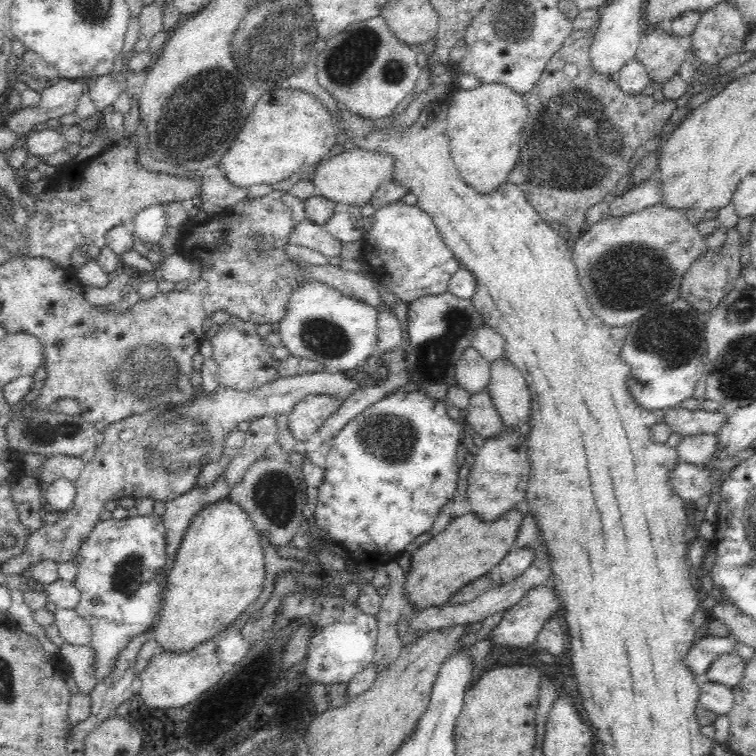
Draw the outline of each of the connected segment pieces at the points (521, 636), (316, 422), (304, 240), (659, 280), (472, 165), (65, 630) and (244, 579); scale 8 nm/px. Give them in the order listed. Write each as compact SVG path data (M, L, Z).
M554 588L531 589L514 606L504 611L499 624L491 630L492 646L526 648L536 640L543 624L563 608Z
M308 395L300 400L287 414L292 442L306 442L340 408L342 402L343 399L330 395Z
M308 218L299 220L294 226L289 243L321 252L327 259L339 256L342 246L340 240L330 235L323 225L316 224Z
M658 204L589 225L570 249L590 309L605 326L614 327L630 326L647 309L680 298L684 273L708 247L684 213Z
M482 83L472 89L459 89L452 94L452 100L447 104L447 137L449 151L455 167L461 177L480 194L488 194L498 185L506 182L508 173L518 160L518 144L521 132L528 118L528 107L523 93L514 92L502 83Z
M57 609L54 614L54 623L64 642L74 646L89 645L94 631L90 623L82 618L75 609Z
M226 497L220 502L215 502L204 506L204 508L198 511L192 521L190 521L187 531L184 533L184 538L178 547L174 564L169 570L167 576L168 592L166 592L166 600L161 606L161 617L159 623L155 626L156 630L154 634L155 640L166 650L170 650L174 653L186 652L192 650L192 648L201 645L206 639L212 639L217 636L220 631L223 631L228 625L232 624L236 618L239 618L242 612L246 610L248 604L253 603L263 591L264 579L266 578L266 570L264 569L264 555L266 552L260 545L260 535L258 530L254 526L254 522L248 516L246 511L242 510L242 507L236 502L232 502L229 497Z

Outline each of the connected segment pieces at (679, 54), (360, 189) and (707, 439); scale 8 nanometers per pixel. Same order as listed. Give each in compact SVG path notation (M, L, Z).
M662 29L644 34L635 54L635 58L646 67L651 80L659 84L678 73L683 56L681 38Z
M350 149L340 154L327 157L317 164L311 177L318 194L346 206L364 206L373 197L378 187L390 181L393 175L395 158L384 152Z
M698 433L684 437L676 448L681 461L700 465L712 461L717 456L719 443L716 434Z

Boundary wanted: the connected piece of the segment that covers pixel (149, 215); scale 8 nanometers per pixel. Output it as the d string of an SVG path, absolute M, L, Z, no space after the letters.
M155 204L141 210L134 216L129 225L135 236L144 240L146 244L155 246L167 227L162 205Z

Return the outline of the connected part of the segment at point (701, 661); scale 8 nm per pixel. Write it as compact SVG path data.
M704 636L686 654L686 665L698 679L703 679L707 668L722 654L732 654L737 640L732 636Z

